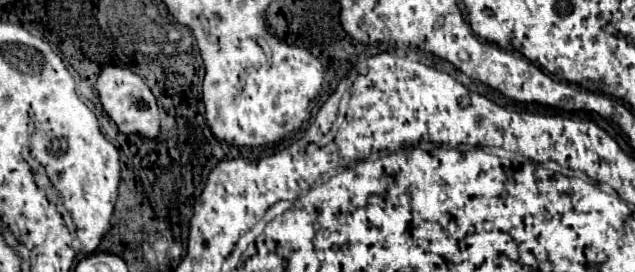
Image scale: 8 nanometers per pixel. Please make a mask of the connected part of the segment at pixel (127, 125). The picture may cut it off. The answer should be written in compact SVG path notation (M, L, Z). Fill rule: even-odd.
M106 67L102 69L98 83L96 83L102 107L112 117L112 121L118 125L118 129L126 135L138 133L146 139L156 139L160 135L160 113L156 105L156 97L148 89L148 85L130 69L122 67Z

